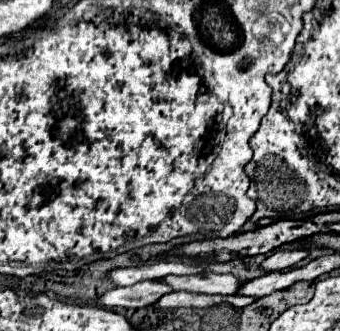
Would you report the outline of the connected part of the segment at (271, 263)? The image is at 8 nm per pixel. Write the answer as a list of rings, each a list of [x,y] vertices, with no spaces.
[[[297,249],[297,251],[275,251],[273,255],[269,255],[261,263],[261,271],[265,271],[265,273],[283,271],[283,269],[293,267],[295,263],[299,263],[303,257],[307,257],[307,251],[303,251],[303,249]]]

